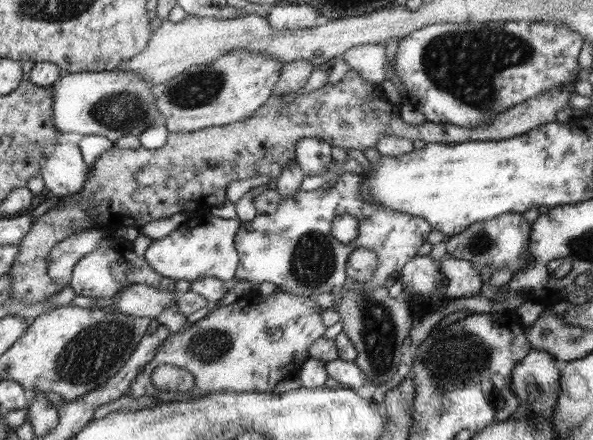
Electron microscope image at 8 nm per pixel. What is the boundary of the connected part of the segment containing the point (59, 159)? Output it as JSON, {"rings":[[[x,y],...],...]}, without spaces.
{"rings":[[[61,143],[54,147],[42,165],[45,188],[59,200],[77,195],[83,190],[87,163],[77,143]]]}

